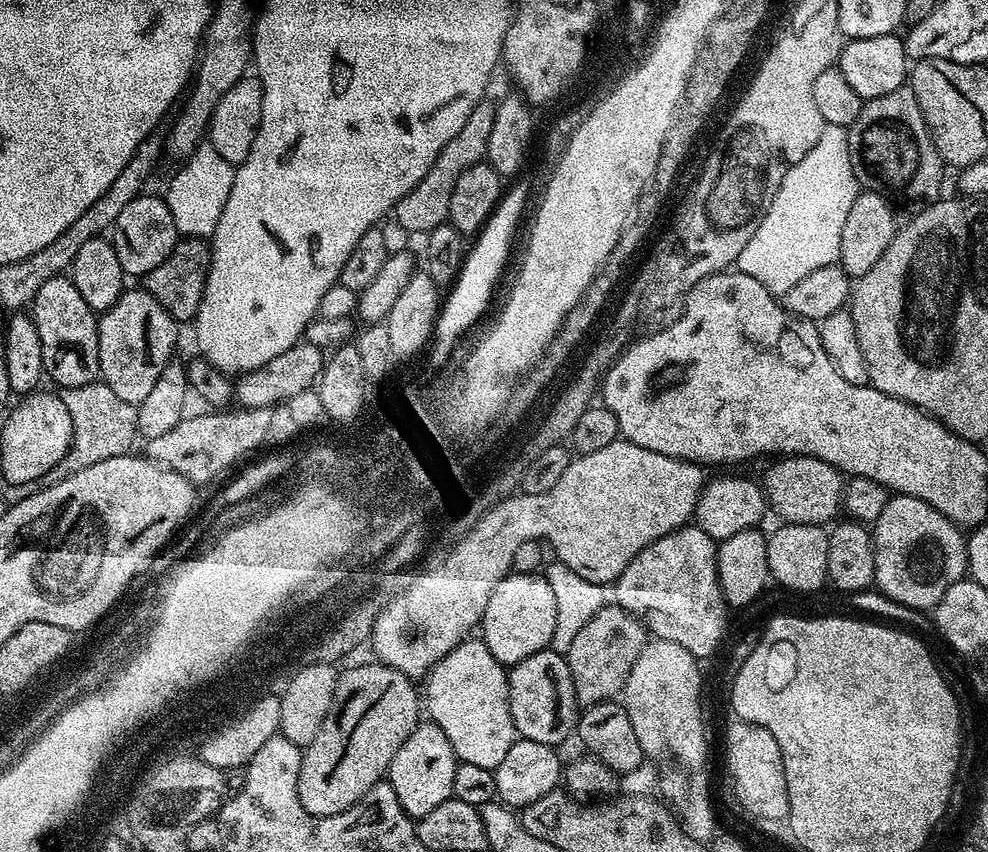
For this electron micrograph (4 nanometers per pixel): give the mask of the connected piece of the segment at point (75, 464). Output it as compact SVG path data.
M103 382L60 388L58 393L70 414L72 444L62 460L42 474L40 484L54 486L52 480L56 480L56 476L64 476L64 472L72 474L72 468L86 470L86 466L94 466L94 462L106 462L106 458L127 456L133 451L132 443L138 440L137 405L122 402L122 398L118 398L118 394L114 394L114 390L110 390L110 386Z

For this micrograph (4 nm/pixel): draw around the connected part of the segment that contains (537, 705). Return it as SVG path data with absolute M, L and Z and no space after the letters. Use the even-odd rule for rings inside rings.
M551 647L542 649L530 658L511 665L508 673L508 701L510 718L517 733L530 742L542 742L553 746L573 735L578 724L578 701L574 694L574 678L570 674L567 659Z

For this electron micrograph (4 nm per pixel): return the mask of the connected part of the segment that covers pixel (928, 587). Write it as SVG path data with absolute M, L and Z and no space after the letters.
M893 495L882 510L882 514L878 514L874 521L871 535L875 587L896 603L914 609L931 610L936 607L942 594L946 594L946 590L954 586L954 582L965 579L968 571L968 545L965 533L942 514L938 514L934 506L918 498Z

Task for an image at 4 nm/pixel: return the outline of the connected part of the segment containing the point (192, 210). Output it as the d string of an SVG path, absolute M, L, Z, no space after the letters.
M201 142L194 154L177 168L180 169L173 174L172 181L168 184L168 193L163 193L162 196L170 206L170 214L174 214L174 226L178 226L180 235L184 238L211 238L218 226L218 218L222 218L226 198L230 198L230 186L234 186L236 169L207 142Z

